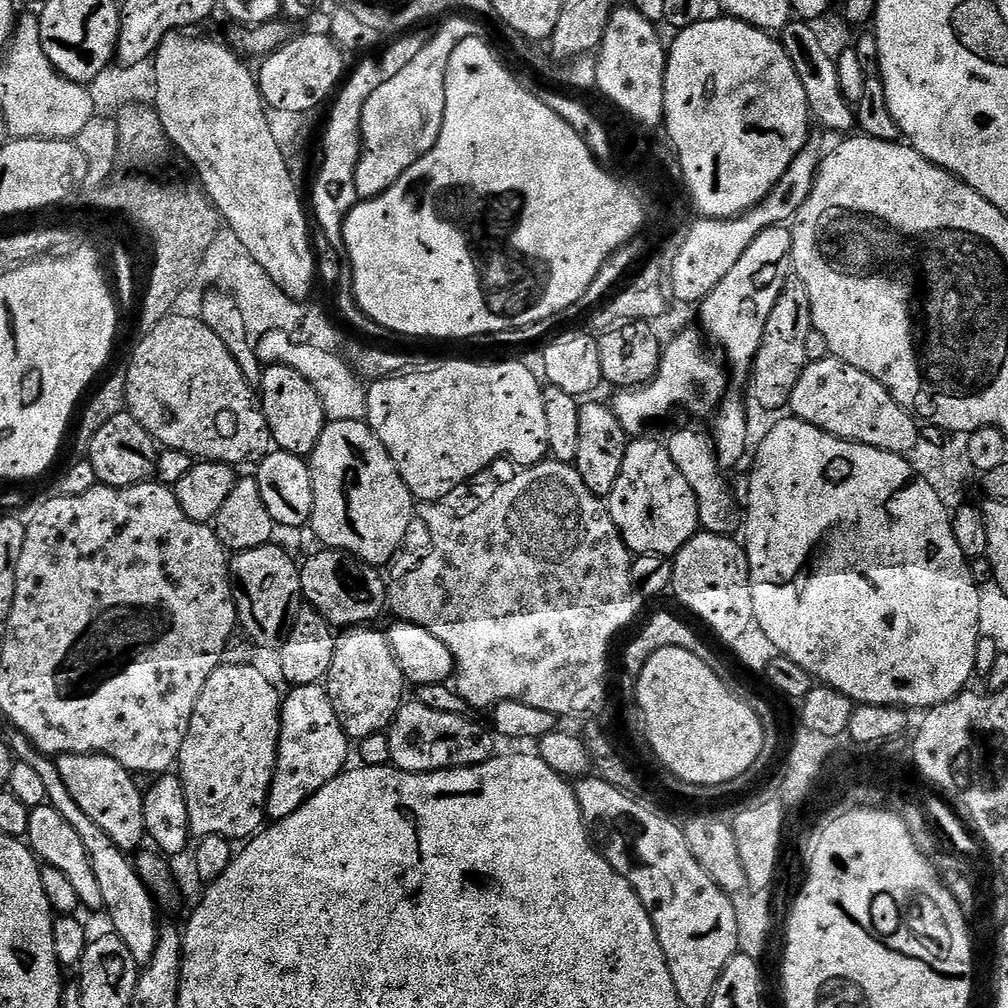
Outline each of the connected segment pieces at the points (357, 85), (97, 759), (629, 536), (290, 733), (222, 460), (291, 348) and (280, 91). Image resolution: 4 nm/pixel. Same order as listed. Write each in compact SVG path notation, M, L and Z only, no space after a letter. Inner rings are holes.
M409 31L407 34L401 35L404 37L394 41L389 48L381 47L375 54L365 55L361 59L365 60L353 72L351 69L350 75L343 81L339 91L335 93L330 104L332 113L329 114L328 125L324 128L324 161L320 164L320 173L316 172L314 176L322 192L338 192L338 196L353 196L356 193L354 176L362 151L360 139L362 110L366 106L370 94L374 94L374 90L378 90L378 86L390 82L390 78L395 78L427 46L430 39L429 33L420 31Z
M95 752L66 754L55 757L55 762L58 774L62 774L62 782L66 782L70 795L78 806L82 806L86 818L102 826L102 830L114 838L123 852L135 853L141 847L139 844L146 840L143 814L145 793L136 785L137 777L127 772L114 758Z
M636 438L631 441L626 450L626 458L622 462L622 470L618 474L618 482L614 482L614 490L606 503L608 512L614 518L614 526L618 526L620 536L629 552L636 556L666 556L675 557L686 542L696 535L700 528L698 502L694 490L691 489L674 461L670 458L667 447L656 440Z
M311 684L301 688L292 688L283 697L280 706L280 741L276 769L272 775L272 785L268 791L269 821L275 822L294 814L326 782L330 782L345 771L348 760L348 735L334 714L334 706L328 697L327 687Z
M168 315L143 335L126 369L126 408L161 449L182 450L182 454L190 454L200 462L233 466L247 460L259 462L273 451L257 389L248 384L221 339L201 319Z
M265 332L259 339L255 341L255 350L257 357L264 366L270 364L281 364L290 370L294 370L298 374L302 374L302 378L306 378L306 382L310 382L310 386L314 386L314 390L318 390L318 398L322 398L322 406L324 407L324 415L328 420L363 420L368 418L368 389L365 381L357 376L351 364L343 355L331 352L330 350L318 350L316 346L304 343L290 332Z
M304 32L301 36L293 35L287 42L285 42L282 47L278 50L274 50L269 56L263 57L259 61L260 64L260 72L259 68L258 71L255 73L256 84L260 88L260 96L265 102L265 105L269 108L273 108L274 110L283 110L289 113L297 113L297 114L312 114L312 111L315 110L319 104L327 105L329 101L333 99L334 93L341 87L342 81L345 79L346 76L346 68L344 72L344 59L346 59L346 53L343 48L340 48L336 45L335 40L332 39L331 35L325 34L324 36L320 32Z

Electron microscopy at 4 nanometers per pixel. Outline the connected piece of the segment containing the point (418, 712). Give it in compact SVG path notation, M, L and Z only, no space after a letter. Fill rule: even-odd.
M415 702L401 703L396 712L396 719L392 721L386 732L390 742L392 764L404 772L419 773L443 772L454 768L473 768L475 764L486 762L494 755L494 749L492 749L493 733L485 725L484 728L480 724L475 724L468 716L455 716L438 710L430 710L430 706L422 706Z

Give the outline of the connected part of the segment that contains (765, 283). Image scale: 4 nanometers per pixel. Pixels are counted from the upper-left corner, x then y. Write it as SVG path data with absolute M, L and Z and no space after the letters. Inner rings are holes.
M785 225L768 227L751 243L750 250L738 258L734 270L714 286L714 290L698 305L703 335L708 336L724 351L727 367L736 376L747 377L752 371L752 361L758 354L766 318L774 310L780 292L790 280L792 267L792 231ZM789 276L789 277L788 277ZM704 327L704 328L703 328ZM708 335L708 336L707 336Z

